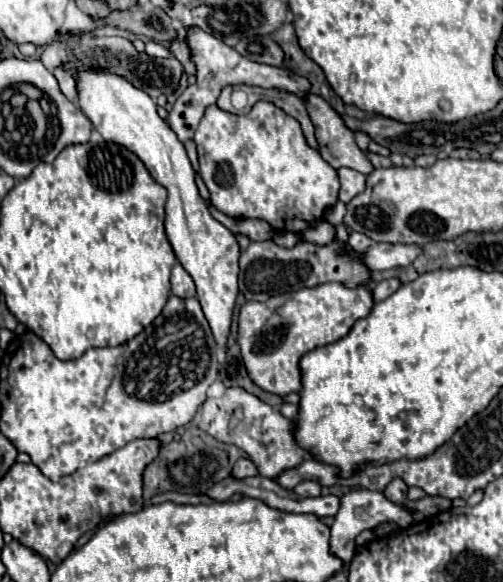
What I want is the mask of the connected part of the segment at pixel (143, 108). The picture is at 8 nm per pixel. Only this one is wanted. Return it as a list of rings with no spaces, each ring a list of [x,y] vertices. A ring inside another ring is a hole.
[[[86,68],[76,72],[76,90],[78,106],[90,118],[96,132],[102,134],[106,142],[120,144],[134,152],[150,172],[150,176],[168,190],[166,200],[166,236],[174,248],[176,258],[192,276],[202,304],[204,316],[210,322],[212,334],[220,348],[226,348],[228,334],[232,328],[232,314],[238,298],[238,260],[240,244],[238,238],[212,218],[206,208],[196,184],[194,170],[184,150],[184,144],[174,136],[172,128],[158,116],[154,100],[134,88],[124,76],[112,74],[100,68]]]

